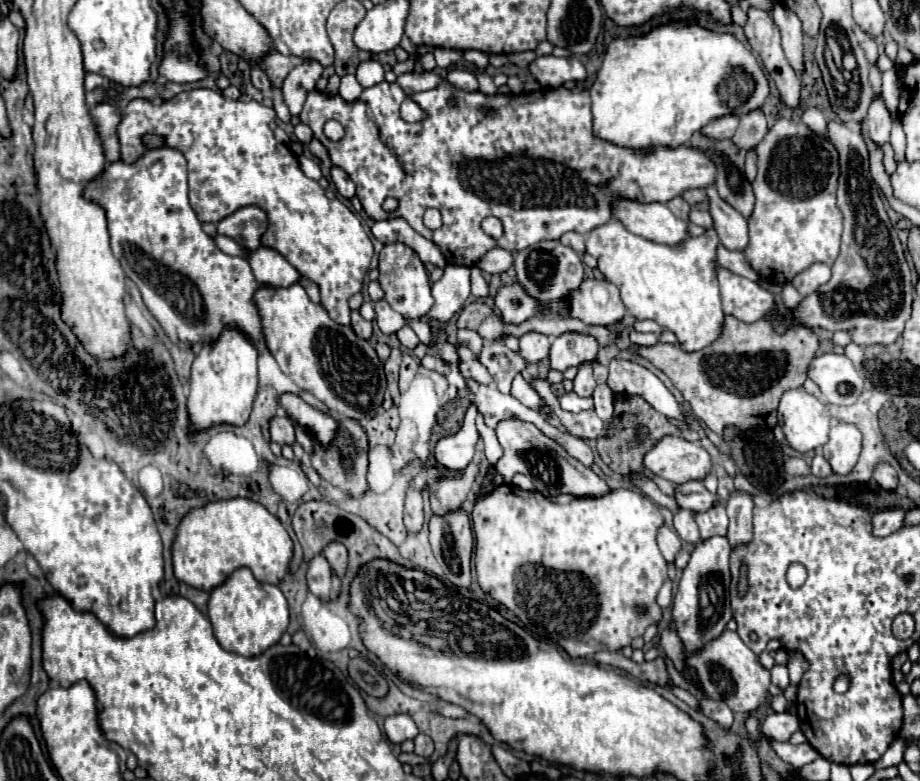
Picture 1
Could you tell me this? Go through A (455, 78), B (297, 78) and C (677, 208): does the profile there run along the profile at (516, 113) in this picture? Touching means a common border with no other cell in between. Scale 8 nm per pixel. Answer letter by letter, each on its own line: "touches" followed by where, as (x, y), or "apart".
A: touches (459, 88)
B: touches (305, 99)
C: touches (673, 197)

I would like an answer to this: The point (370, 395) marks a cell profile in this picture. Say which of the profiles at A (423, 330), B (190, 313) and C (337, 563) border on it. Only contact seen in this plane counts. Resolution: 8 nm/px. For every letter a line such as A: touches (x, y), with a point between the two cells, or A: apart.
A: apart
B: touches (259, 316)
C: apart

